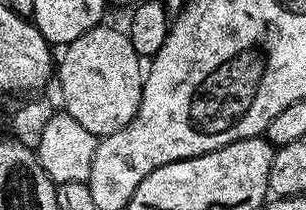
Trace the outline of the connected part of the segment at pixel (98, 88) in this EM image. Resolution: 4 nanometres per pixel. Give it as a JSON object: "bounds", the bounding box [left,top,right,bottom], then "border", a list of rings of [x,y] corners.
{"bounds":[56,25,143,138],"border":[[[106,25],[94,26],[67,43],[56,66],[56,84],[60,86],[63,109],[97,138],[126,127],[139,110],[143,94],[142,58],[125,31]]]}

